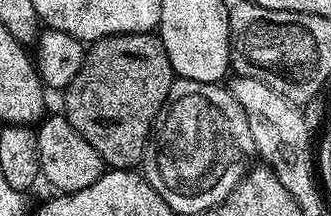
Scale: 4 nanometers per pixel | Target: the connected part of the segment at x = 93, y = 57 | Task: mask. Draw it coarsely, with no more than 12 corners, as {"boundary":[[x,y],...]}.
{"boundary":[[154,33],[90,43],[62,95],[108,167],[142,163],[176,77]]}

